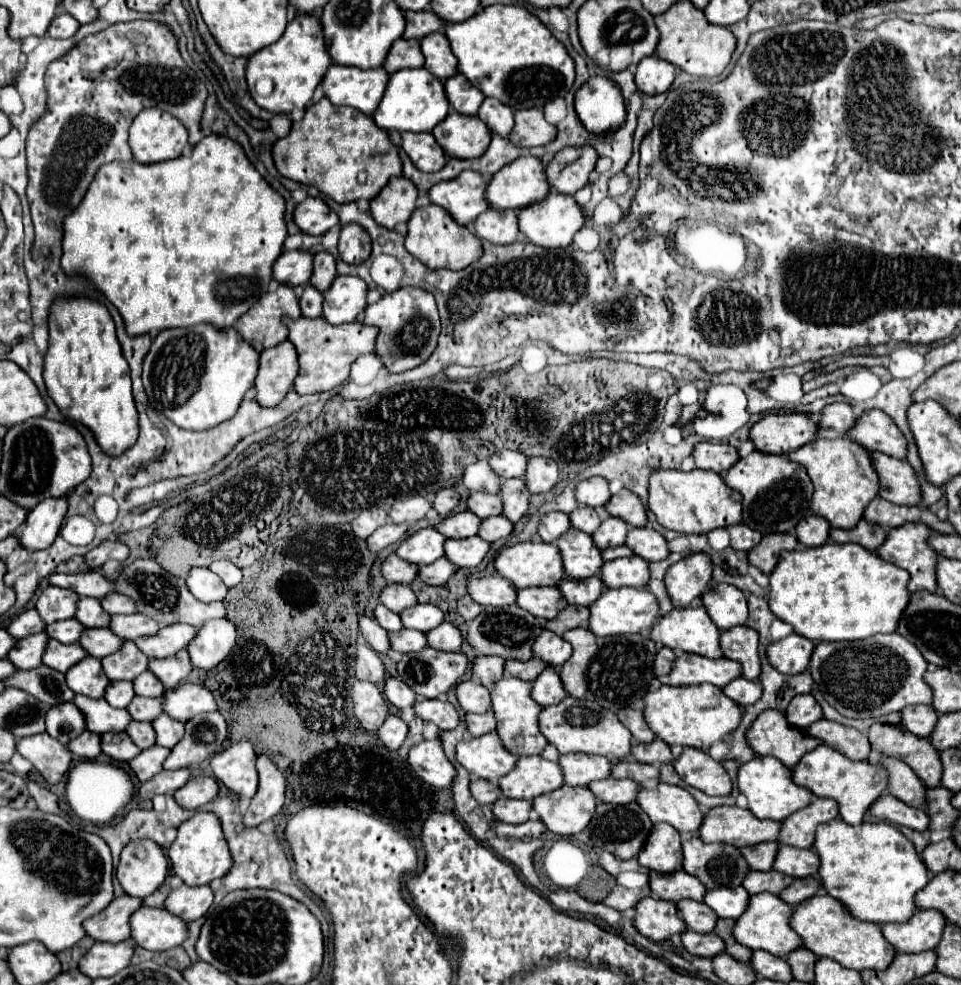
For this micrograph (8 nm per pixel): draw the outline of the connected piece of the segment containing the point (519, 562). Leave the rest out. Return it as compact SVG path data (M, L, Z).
M525 541L501 549L495 557L495 569L517 589L557 585L565 577L559 549L543 541Z

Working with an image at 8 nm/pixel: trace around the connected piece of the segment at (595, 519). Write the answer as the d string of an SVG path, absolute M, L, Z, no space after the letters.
M579 505L573 513L569 513L569 519L571 519L573 527L577 527L579 531L585 531L587 535L593 535L597 531L597 527L601 525L597 511L587 505Z

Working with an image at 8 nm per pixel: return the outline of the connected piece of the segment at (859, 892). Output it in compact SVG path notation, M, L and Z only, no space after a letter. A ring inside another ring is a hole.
M831 819L817 827L813 849L821 861L821 889L859 921L883 925L911 919L915 893L929 883L929 873L911 841L887 823L847 825L843 819Z

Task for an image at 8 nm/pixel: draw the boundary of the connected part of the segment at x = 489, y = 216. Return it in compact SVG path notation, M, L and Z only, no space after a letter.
M487 209L473 223L473 231L479 239L485 239L485 241L491 241L497 245L515 243L519 239L517 213L515 211Z

